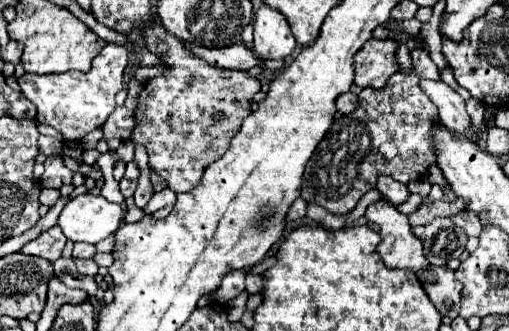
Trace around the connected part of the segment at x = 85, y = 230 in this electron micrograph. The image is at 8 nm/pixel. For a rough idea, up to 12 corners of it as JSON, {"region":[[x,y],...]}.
{"region":[[100,194],[70,198],[58,226],[72,242],[114,234],[124,208]]}

